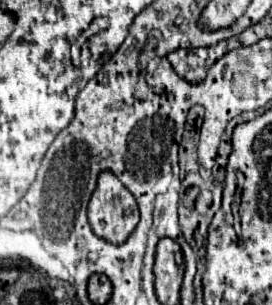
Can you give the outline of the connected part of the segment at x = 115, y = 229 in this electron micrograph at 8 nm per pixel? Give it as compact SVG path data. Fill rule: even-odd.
M104 171L98 179L98 187L92 193L92 199L90 199L90 205L88 205L88 221L90 221L92 231L100 239L114 243L114 245L126 243L128 237L134 233L138 221L140 221L138 203L134 199L134 195L110 171Z

